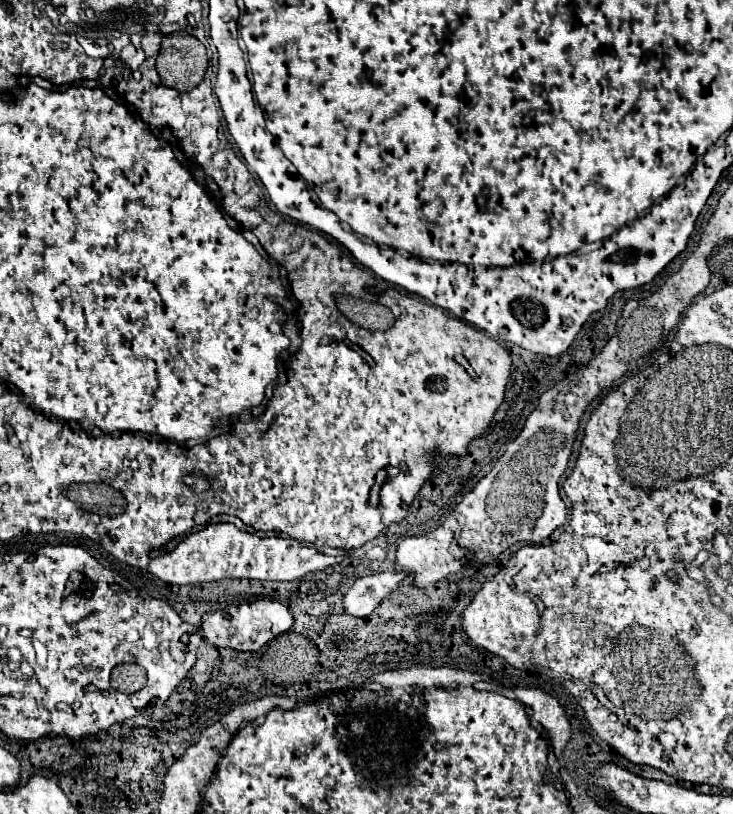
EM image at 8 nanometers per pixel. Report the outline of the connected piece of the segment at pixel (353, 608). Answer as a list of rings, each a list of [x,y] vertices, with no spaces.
[[[381,572],[357,578],[343,598],[345,612],[353,616],[369,616],[387,594],[401,586],[407,576],[407,572]]]

